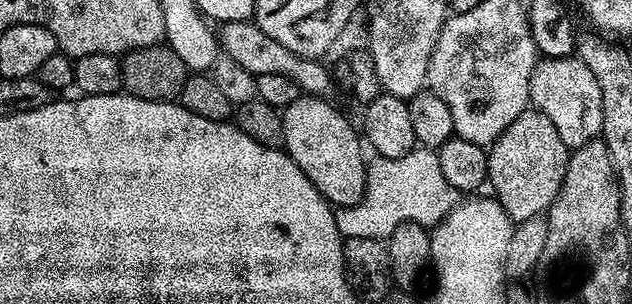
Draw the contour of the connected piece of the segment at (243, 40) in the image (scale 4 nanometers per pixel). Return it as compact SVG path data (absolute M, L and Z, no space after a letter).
M254 22L245 23L224 23L221 27L221 47L224 52L231 54L231 59L239 67L244 67L251 77L264 75L265 73L277 73L281 77L289 77L298 85L303 95L316 97L330 96L331 90L336 90L337 84L332 78L332 72L317 59L306 59L283 45L273 41L271 37L265 37L261 29L255 26Z

